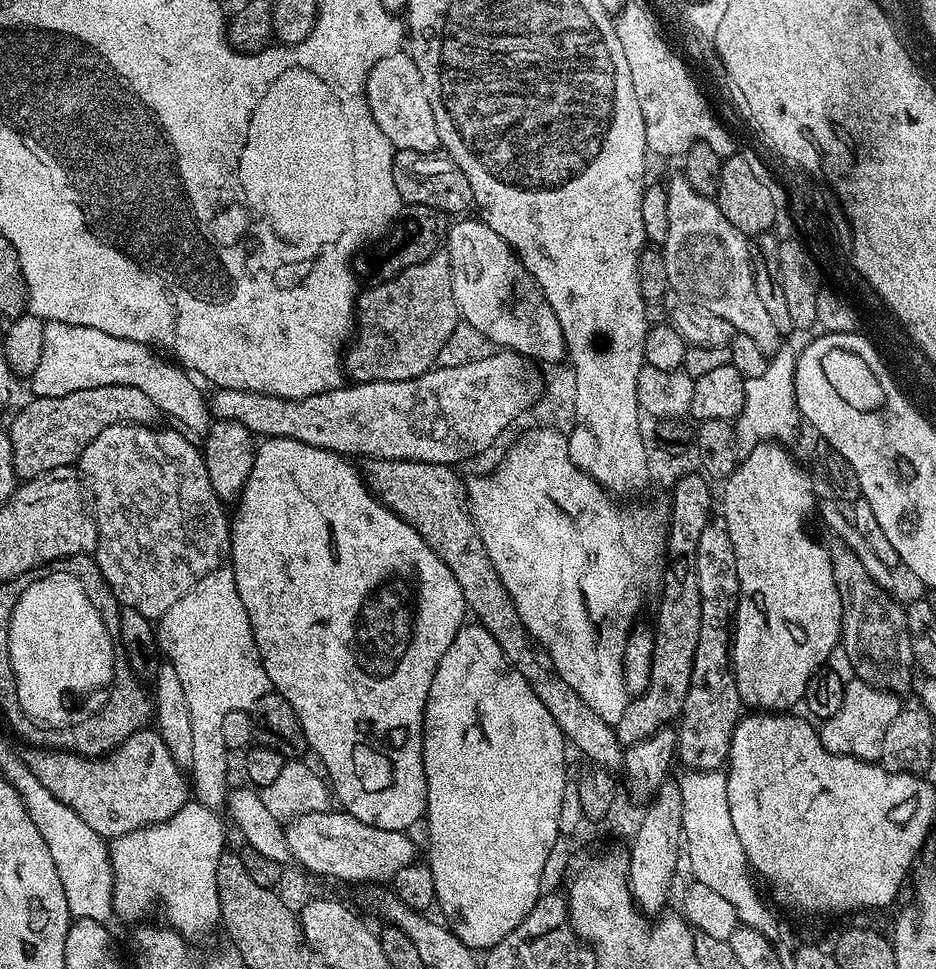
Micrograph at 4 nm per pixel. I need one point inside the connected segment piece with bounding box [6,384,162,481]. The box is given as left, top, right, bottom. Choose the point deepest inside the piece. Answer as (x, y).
(49, 433)

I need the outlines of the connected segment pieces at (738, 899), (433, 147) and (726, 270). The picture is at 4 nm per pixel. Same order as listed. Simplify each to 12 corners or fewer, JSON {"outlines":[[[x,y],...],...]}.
{"outlines":[[[683,774],[682,848],[695,883],[774,947],[792,936],[752,885],[727,775]],[[411,55],[370,70],[364,97],[392,147],[440,148]],[[683,174],[666,180],[671,291],[769,354],[749,237]]]}

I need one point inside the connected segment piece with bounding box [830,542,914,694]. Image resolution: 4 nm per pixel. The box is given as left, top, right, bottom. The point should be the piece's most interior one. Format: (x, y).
(874, 634)

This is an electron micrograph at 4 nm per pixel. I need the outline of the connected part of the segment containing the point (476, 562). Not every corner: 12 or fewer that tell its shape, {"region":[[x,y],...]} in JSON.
{"region":[[359,461],[376,499],[450,566],[585,761],[623,744],[556,673],[490,562],[450,464]]}

